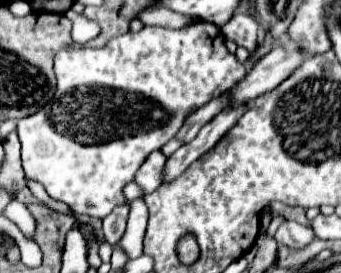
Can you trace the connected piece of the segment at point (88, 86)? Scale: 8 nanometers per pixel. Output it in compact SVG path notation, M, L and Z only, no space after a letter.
M196 19L190 25L182 27L182 29L168 29L168 27L144 27L138 33L126 33L120 37L110 39L104 47L100 49L90 49L90 47L82 47L82 49L62 49L60 53L56 53L54 57L54 73L58 79L58 87L54 97L34 115L20 119L18 121L18 137L22 143L22 169L24 173L42 183L44 189L48 191L50 197L66 203L76 215L88 215L88 217L100 217L104 219L116 205L124 203L124 195L122 195L122 187L126 183L132 181L134 173L138 171L138 167L144 163L144 159L148 157L148 153L160 149L164 143L168 143L176 131L180 129L180 125L184 123L184 119L198 107L202 107L204 103L212 101L214 97L220 97L226 89L230 89L234 83L238 83L244 75L246 75L246 65L240 63L234 53L230 53L224 45L224 35L220 31L220 27L216 27L210 21L204 19Z

